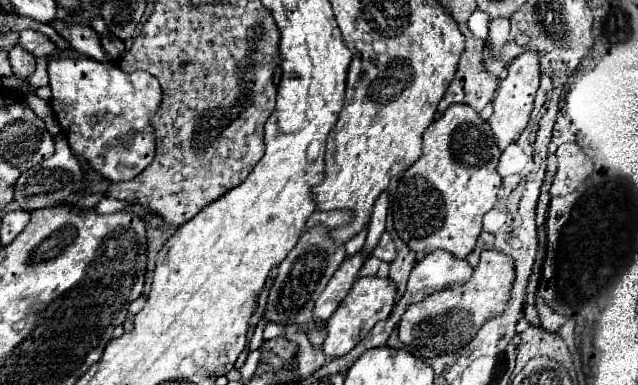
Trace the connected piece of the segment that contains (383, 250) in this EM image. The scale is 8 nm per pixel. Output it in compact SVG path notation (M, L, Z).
M388 232L382 234L380 244L378 244L376 250L374 250L374 256L376 256L378 260L382 260L382 262L394 262L394 260L396 260L396 246L394 246L394 240L390 238Z

